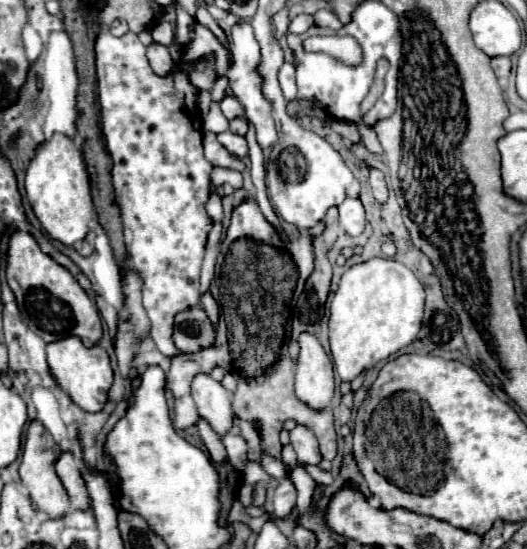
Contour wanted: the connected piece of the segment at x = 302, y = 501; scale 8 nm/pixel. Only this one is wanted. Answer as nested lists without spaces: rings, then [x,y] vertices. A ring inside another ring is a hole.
[[[295,467],[289,473],[289,479],[293,481],[295,489],[297,489],[297,499],[295,509],[299,509],[299,513],[303,515],[309,505],[311,505],[311,497],[313,497],[313,489],[315,489],[315,481],[311,479],[311,475],[303,469],[303,467]]]

